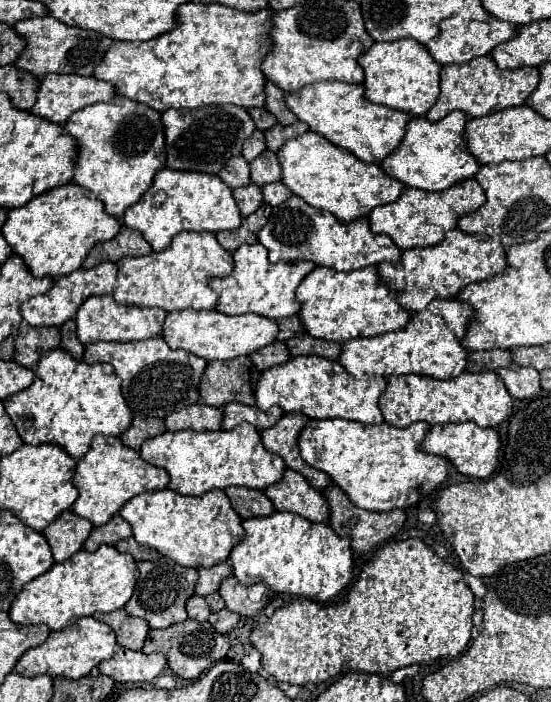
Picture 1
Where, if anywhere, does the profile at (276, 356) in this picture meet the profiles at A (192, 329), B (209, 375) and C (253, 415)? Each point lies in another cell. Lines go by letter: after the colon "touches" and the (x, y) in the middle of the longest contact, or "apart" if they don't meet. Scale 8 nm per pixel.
A: touches (262, 346)
B: touches (253, 364)
C: apart

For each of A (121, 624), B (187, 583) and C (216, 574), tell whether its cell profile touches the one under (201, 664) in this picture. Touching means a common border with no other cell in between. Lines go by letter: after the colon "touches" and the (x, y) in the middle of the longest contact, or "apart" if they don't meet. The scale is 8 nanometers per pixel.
A: touches (144, 640)
B: touches (169, 626)
C: apart

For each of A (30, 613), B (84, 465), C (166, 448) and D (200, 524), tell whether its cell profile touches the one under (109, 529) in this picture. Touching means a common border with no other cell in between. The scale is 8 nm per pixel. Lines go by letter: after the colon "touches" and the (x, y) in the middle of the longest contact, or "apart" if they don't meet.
A: touches (98, 547)
B: touches (106, 521)
C: apart
D: touches (126, 522)

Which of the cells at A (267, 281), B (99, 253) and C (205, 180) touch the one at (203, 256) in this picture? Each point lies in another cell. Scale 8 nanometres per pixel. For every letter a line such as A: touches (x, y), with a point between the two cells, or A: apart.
A: touches (220, 276)
B: touches (133, 256)
C: touches (181, 232)

